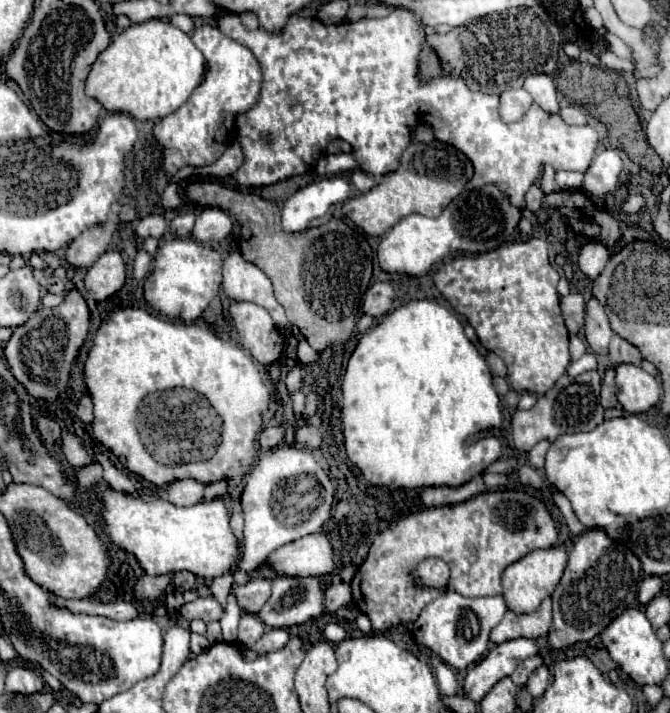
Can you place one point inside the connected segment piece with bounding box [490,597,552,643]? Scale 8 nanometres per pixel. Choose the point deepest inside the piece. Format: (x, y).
(534, 625)

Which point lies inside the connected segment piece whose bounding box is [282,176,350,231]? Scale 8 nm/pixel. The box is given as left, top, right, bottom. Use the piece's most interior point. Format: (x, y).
(311, 201)

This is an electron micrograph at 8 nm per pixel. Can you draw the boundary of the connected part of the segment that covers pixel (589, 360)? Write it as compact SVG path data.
M586 353L582 355L578 361L572 361L568 365L568 375L570 377L576 377L580 373L586 373L586 371L594 371L596 369L596 357L592 353Z

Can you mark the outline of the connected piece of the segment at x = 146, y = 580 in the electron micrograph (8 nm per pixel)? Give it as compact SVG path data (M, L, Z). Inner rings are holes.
M166 573L166 575L158 575L158 577L142 575L142 577L138 577L138 581L134 585L134 597L138 601L154 603L172 585L172 579L174 579L174 573Z

